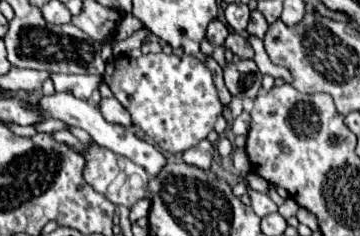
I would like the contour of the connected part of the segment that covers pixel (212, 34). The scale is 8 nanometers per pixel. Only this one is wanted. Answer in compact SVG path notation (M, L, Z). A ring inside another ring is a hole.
M211 21L209 27L207 27L207 39L213 47L219 47L219 45L225 45L225 39L229 35L229 29L221 23L221 21Z

